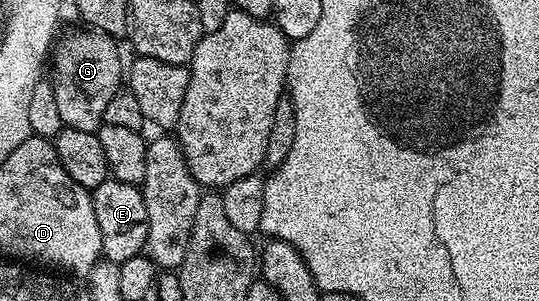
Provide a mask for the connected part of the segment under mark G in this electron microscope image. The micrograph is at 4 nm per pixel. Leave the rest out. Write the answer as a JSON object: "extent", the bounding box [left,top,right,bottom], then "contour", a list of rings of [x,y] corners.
{"extent":[49,31,125,133],"contour":[[[83,31],[87,32],[71,32],[64,40],[62,37],[58,41],[49,68],[49,83],[61,124],[73,130],[98,133],[104,124],[105,106],[109,106],[113,94],[117,94],[124,83],[125,60],[123,64],[119,48],[115,45],[118,43],[112,37],[104,32]]]}

